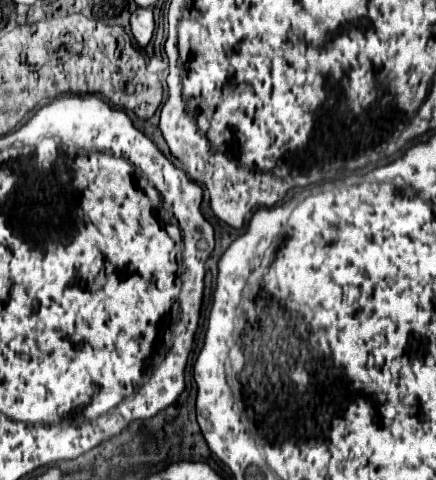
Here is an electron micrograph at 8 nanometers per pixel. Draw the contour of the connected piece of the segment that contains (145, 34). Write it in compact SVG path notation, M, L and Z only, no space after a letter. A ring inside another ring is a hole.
M136 8L132 12L130 18L130 26L132 26L132 34L136 38L136 42L144 48L152 34L154 34L154 18L152 18L152 8Z

